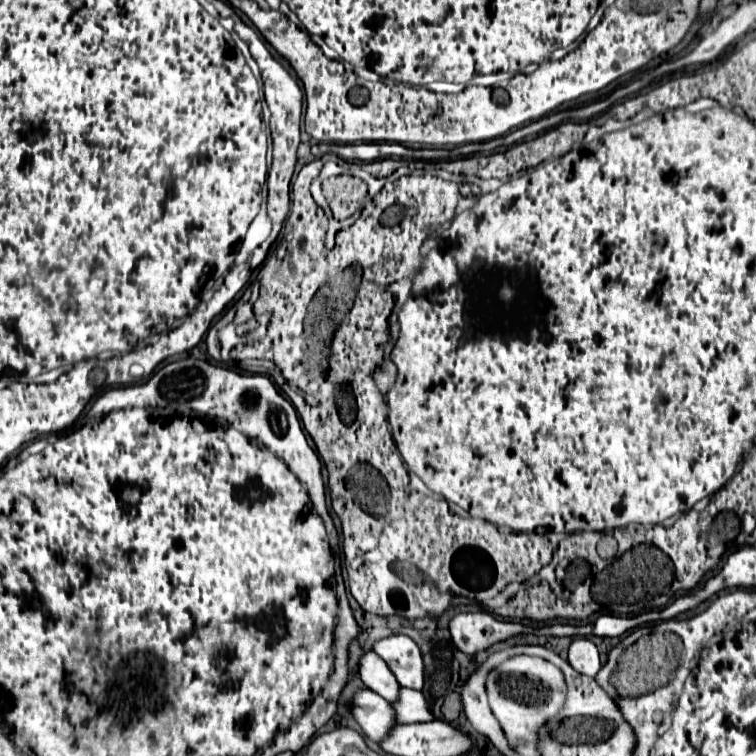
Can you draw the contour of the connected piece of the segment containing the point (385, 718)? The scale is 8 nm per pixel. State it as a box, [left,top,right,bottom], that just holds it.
[353,689,399,743]

